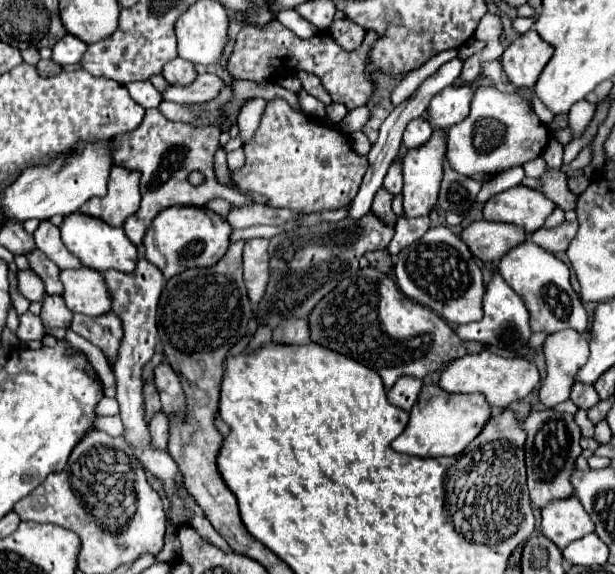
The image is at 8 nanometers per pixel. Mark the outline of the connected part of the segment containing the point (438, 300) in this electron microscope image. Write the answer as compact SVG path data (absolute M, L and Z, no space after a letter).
M430 228L418 242L406 246L398 254L394 274L400 290L410 300L428 306L446 322L468 324L482 318L482 294L486 292L482 272L476 266L468 246L450 228Z

